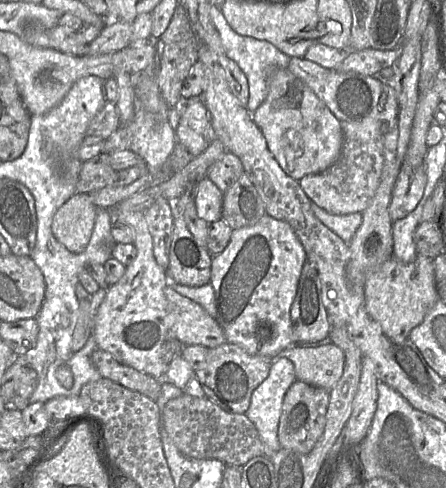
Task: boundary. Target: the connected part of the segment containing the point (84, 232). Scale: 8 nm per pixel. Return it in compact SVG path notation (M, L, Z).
M75 193L53 217L54 237L70 252L83 252L91 238L97 211L90 193Z

